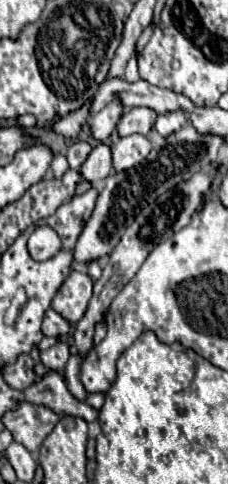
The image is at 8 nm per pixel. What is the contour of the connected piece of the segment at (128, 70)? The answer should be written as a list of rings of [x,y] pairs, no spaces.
[[[134,51],[133,55],[131,56],[131,59],[128,61],[125,68],[124,79],[128,82],[133,83],[140,79],[137,61],[138,61],[138,55],[136,51]]]

